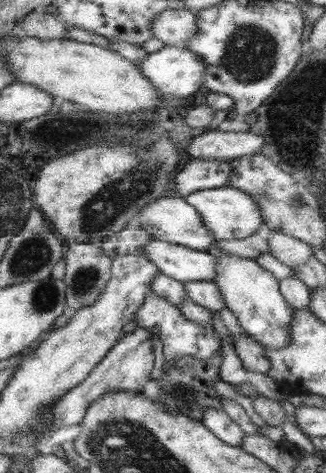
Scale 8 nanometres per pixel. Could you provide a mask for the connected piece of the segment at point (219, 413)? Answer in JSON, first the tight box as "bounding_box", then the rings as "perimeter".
{"bounding_box":[201,408,244,448],"perimeter":[[[207,408],[201,414],[203,426],[228,446],[240,448],[244,438],[244,433],[239,429],[223,410],[215,410],[215,408]]]}

